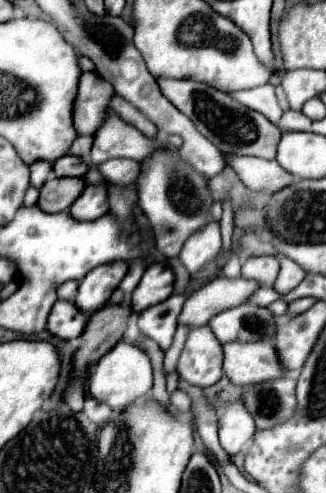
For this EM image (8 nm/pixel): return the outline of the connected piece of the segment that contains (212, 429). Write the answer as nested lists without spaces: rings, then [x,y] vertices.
[[[179,379],[178,388],[187,392],[193,399],[193,419],[195,419],[195,429],[205,443],[205,447],[219,459],[219,461],[229,461],[229,455],[221,449],[219,437],[217,437],[217,415],[213,409],[207,409],[205,401],[201,401],[201,389],[189,385],[183,379]]]

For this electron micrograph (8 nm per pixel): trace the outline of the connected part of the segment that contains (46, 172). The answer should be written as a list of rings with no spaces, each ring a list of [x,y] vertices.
[[[33,163],[31,165],[31,185],[33,187],[39,189],[47,181],[47,177],[51,175],[51,165],[53,163]]]

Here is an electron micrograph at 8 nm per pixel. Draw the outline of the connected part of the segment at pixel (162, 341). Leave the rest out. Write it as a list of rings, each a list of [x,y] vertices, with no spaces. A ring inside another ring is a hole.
[[[171,295],[165,301],[157,303],[153,309],[145,309],[139,315],[139,329],[147,337],[159,343],[163,351],[167,351],[173,343],[173,335],[177,329],[177,319],[183,309],[183,301],[187,301],[185,295]]]

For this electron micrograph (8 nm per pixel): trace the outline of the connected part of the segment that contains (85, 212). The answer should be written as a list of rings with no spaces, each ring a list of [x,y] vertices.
[[[87,187],[67,211],[75,221],[95,221],[107,213],[105,187]]]

